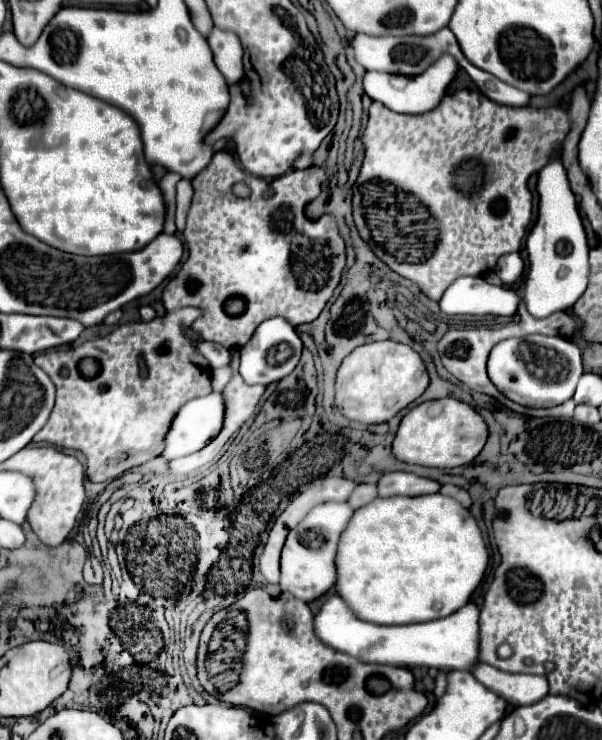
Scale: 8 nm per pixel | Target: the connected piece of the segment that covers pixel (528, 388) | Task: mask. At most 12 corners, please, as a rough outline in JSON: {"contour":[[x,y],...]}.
{"contour":[[563,337],[501,341],[489,379],[525,407],[573,397],[581,351]]}

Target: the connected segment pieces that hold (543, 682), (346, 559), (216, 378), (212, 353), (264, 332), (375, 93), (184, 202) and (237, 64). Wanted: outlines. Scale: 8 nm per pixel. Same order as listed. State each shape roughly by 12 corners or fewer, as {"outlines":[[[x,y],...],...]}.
{"outlines":[[[477,663],[479,683],[511,705],[531,705],[549,693],[541,675],[505,675]],[[441,493],[377,497],[335,589],[379,625],[467,605],[489,551]],[[231,362],[211,376],[214,391],[221,392],[231,379]],[[201,341],[197,347],[211,369],[229,363],[229,351],[223,345]],[[279,317],[263,321],[241,347],[247,385],[287,377],[301,337]],[[443,55],[417,77],[367,71],[373,101],[403,115],[435,109],[459,65]],[[177,183],[177,225],[185,229],[185,213],[193,197],[191,183]],[[213,27],[207,43],[229,83],[243,79],[243,47],[233,31]]]}

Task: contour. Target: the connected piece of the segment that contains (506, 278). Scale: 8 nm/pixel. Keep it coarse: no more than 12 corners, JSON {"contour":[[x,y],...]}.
{"contour":[[519,253],[503,255],[495,273],[503,285],[513,285],[523,273]]}

